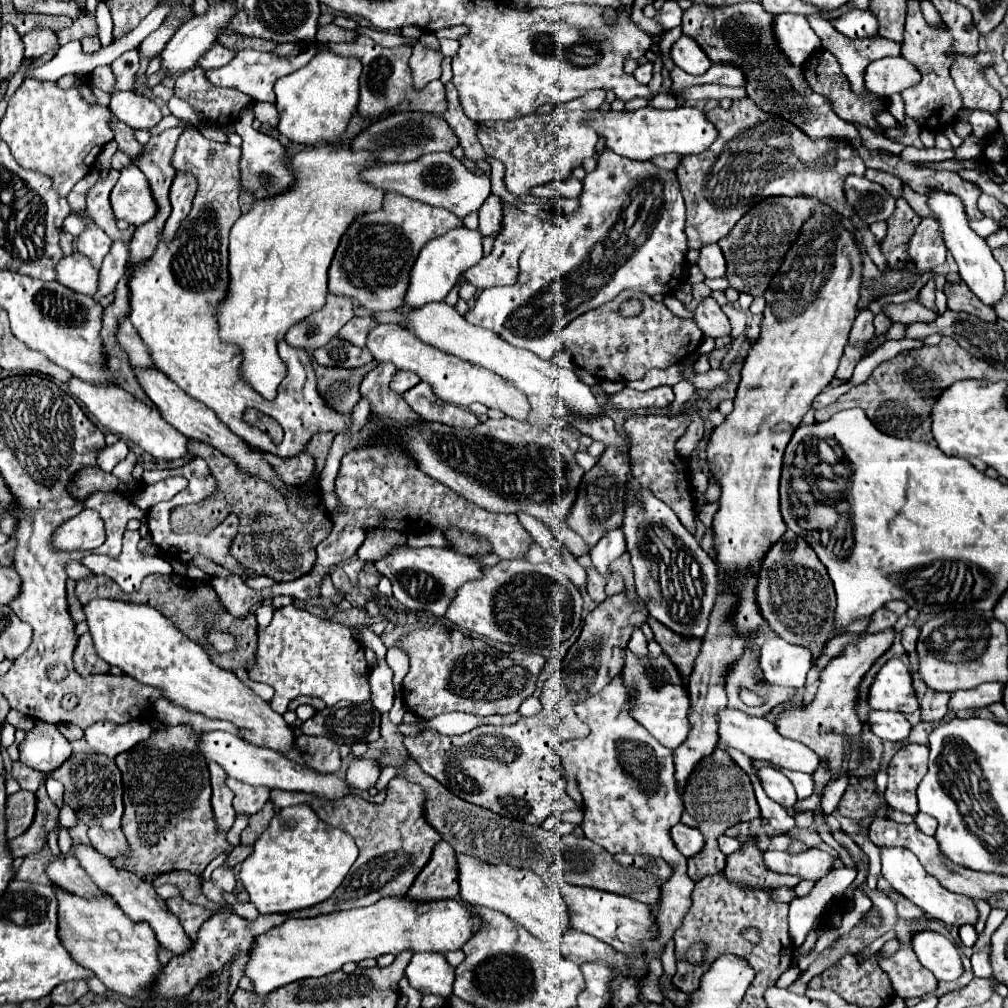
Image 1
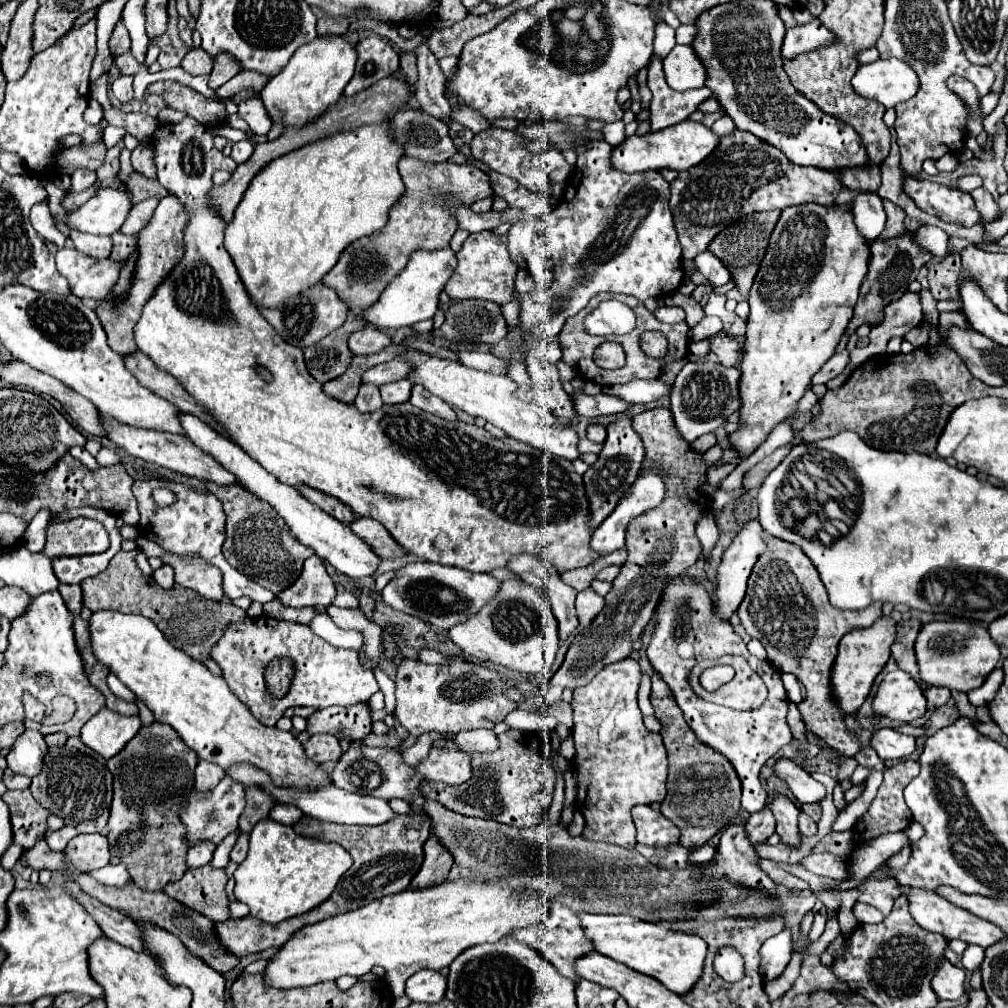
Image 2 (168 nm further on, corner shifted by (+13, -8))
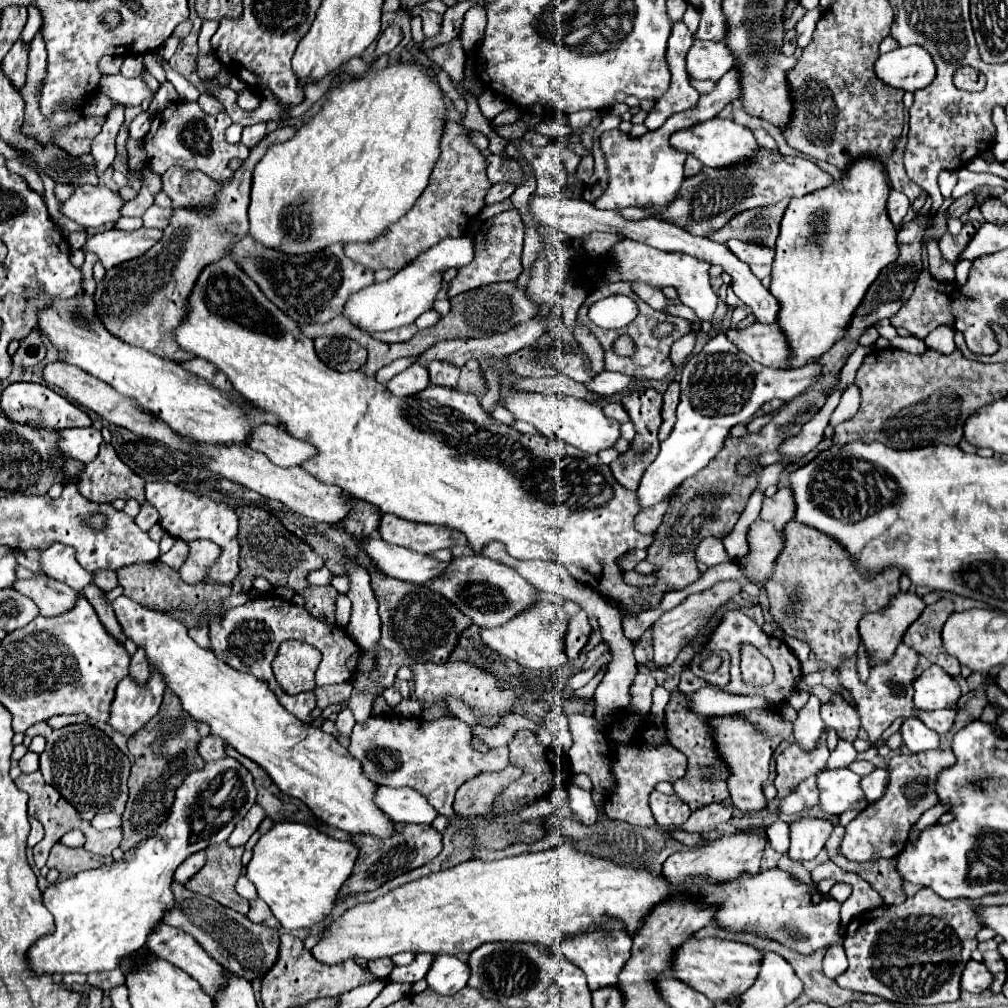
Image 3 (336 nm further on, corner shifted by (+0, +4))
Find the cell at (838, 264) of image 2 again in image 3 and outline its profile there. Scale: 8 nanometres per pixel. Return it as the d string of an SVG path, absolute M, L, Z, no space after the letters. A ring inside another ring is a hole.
M863 156L857 158L853 166L843 170L843 178L837 184L811 192L803 198L793 198L789 202L775 246L777 254L773 260L769 290L781 302L777 324L789 340L793 368L817 360L831 348L831 342L837 342L845 334L847 322L851 320L871 282L887 264L895 262L895 258L899 256L897 228L887 218L889 192L891 188L885 164L875 158Z

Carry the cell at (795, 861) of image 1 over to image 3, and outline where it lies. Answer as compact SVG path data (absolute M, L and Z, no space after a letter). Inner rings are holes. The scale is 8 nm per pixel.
M927 750L917 754L895 754L887 762L889 772L889 784L885 794L869 804L863 812L853 818L845 828L845 838L841 842L841 854L847 860L855 862L869 862L877 858L893 858L901 850L905 850L907 836L913 828L913 824L921 818L921 814L935 804L939 804L937 798L937 778L945 768L951 768L957 762L955 754L951 750Z

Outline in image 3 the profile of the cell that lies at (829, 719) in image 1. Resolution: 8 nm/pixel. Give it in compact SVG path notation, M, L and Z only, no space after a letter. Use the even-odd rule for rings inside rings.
M909 590L895 594L885 610L865 614L859 622L859 634L865 642L865 650L869 650L877 660L891 658L905 630L919 618L923 608L923 598Z

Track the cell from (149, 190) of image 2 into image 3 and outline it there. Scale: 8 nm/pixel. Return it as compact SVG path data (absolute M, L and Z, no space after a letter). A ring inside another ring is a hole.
M171 166L163 174L163 192L173 200L173 208L209 208L221 184L203 172Z

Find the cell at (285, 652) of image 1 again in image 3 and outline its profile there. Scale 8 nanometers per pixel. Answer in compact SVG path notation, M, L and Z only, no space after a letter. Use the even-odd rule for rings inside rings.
M277 594L259 596L255 600L249 600L243 606L227 610L221 618L217 618L209 624L209 642L211 642L209 650L221 662L235 668L237 672L253 674L259 680L265 680L269 684L269 688L277 694L277 698L279 698L279 702L283 704L285 710L289 710L301 722L311 724L313 722L311 712L317 706L315 694L313 692L305 692L305 694L297 694L297 696L279 694L279 684L273 678L271 662L275 660L279 646L287 640L299 640L299 642L311 644L323 654L323 660L317 668L317 686L349 682L353 678L353 674L357 672L357 666L359 666L359 660L361 660L361 650L347 636L345 630L337 628L335 624L325 624L325 622L313 618L303 606L299 606L295 602L289 602L289 600L285 600Z

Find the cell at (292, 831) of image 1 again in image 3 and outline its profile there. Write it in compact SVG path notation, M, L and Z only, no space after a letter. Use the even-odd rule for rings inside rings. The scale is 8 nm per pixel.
M279 822L255 844L253 858L247 864L247 878L255 884L259 898L267 902L285 930L307 930L333 912L357 854L359 850L351 842L333 840L297 822Z

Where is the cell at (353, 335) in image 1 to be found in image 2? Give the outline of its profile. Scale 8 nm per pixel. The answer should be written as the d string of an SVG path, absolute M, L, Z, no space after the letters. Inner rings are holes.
M370 326L352 332L348 338L348 346L352 354L372 354L372 352L386 348L388 344L392 344L390 336Z

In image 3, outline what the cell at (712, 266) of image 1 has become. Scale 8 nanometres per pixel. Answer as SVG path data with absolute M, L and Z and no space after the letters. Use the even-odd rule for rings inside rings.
M735 238L729 240L727 246L739 260L743 260L749 266L751 264L771 264L775 258L775 248L769 248L769 246L759 246L753 242L741 242Z

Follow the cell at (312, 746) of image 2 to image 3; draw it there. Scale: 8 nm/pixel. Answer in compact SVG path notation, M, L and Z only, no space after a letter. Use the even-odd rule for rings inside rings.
M343 708L337 716L337 722L335 726L341 730L341 736L349 736L351 734L351 728L355 726L355 718L353 718L353 712L349 708Z

